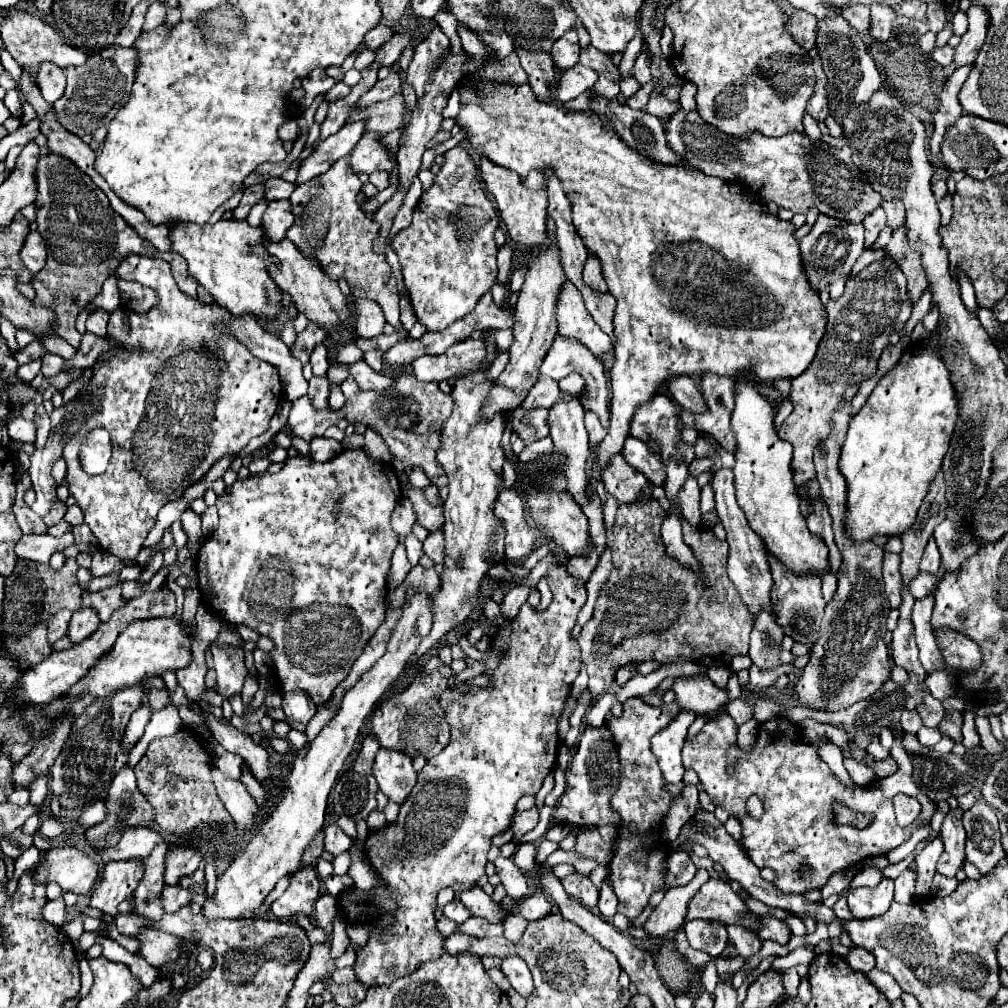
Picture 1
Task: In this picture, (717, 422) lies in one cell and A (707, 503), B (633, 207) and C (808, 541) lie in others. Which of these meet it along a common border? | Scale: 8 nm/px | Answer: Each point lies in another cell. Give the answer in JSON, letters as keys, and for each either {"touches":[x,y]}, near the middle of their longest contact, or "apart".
{"A":"apart","B":{"touches":[717,374]},"C":{"touches":[731,416]}}

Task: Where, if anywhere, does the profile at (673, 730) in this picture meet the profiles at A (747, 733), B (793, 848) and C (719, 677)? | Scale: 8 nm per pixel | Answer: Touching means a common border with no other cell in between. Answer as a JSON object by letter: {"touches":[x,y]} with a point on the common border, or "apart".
{"A":"apart","B":{"touches":[681,755]},"C":"apart"}

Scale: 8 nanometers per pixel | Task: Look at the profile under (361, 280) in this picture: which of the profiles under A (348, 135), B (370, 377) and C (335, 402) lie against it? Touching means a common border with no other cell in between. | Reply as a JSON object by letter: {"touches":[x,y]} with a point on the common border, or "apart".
{"A":{"touches":[320,174]},"B":"apart","C":"apart"}

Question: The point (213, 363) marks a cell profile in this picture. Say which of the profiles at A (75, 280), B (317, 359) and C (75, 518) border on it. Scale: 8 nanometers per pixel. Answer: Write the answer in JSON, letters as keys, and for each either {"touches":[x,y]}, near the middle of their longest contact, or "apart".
{"A":{"touches":[133,254]},"B":"apart","C":{"touches":[81,511]}}

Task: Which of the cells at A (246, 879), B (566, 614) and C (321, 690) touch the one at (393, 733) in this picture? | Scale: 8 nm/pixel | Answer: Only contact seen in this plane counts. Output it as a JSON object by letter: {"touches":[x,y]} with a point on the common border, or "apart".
{"A":{"touches":[376,706]},"B":{"touches":[447,723]},"C":"apart"}

